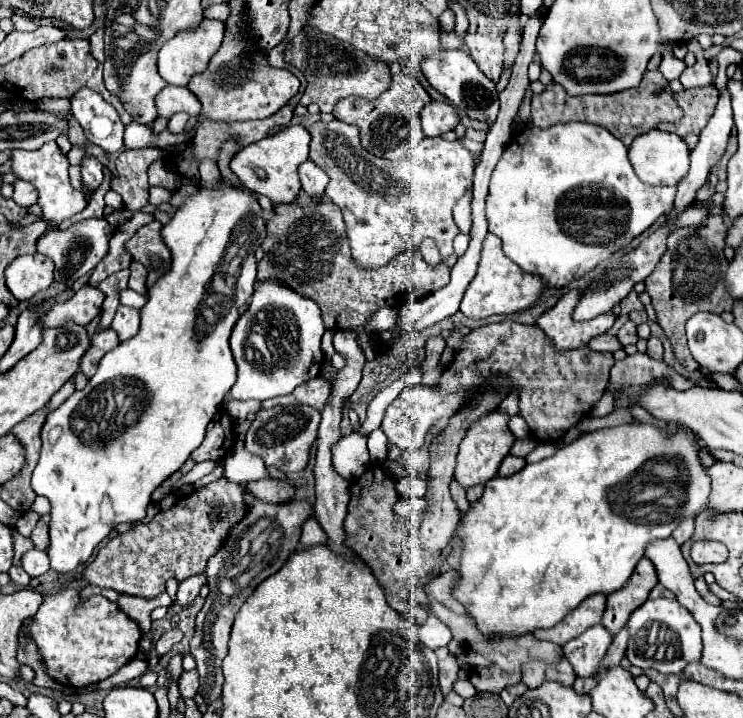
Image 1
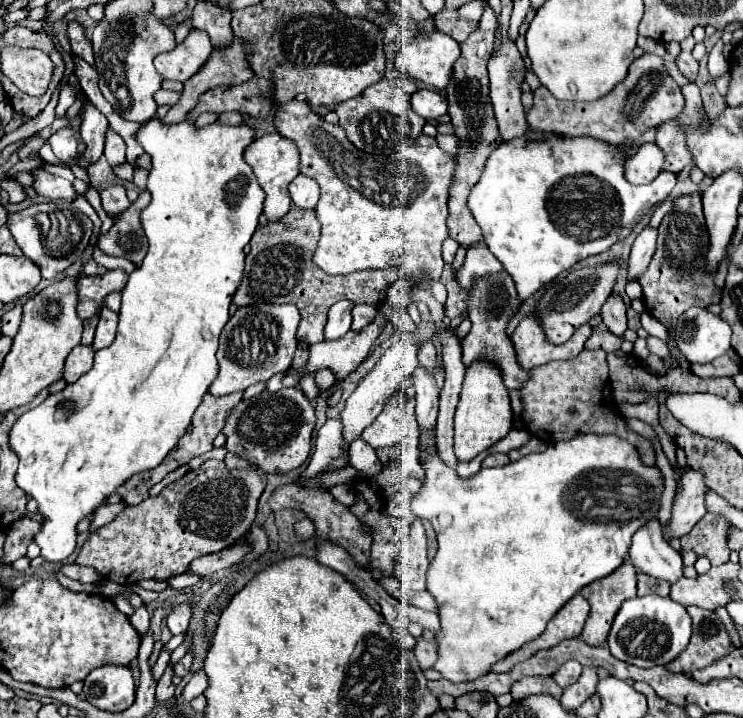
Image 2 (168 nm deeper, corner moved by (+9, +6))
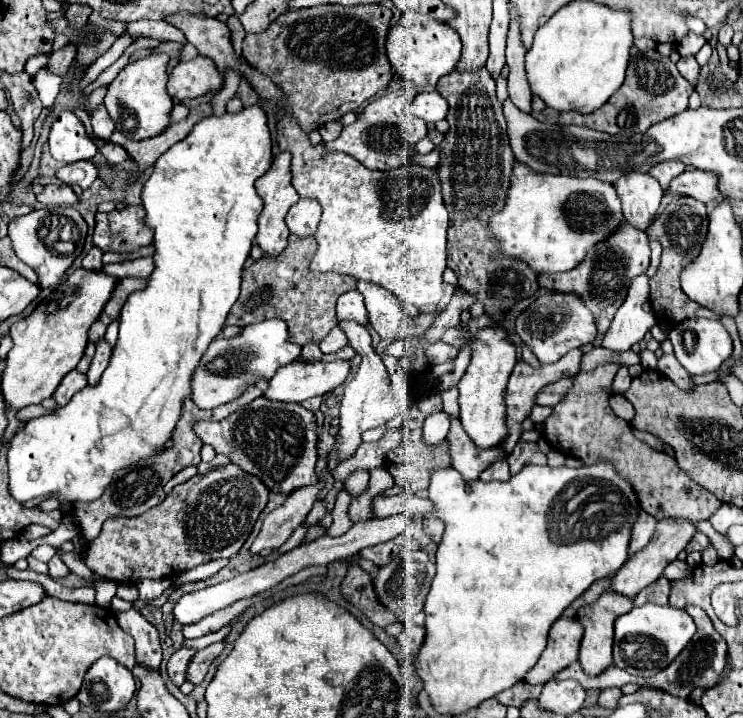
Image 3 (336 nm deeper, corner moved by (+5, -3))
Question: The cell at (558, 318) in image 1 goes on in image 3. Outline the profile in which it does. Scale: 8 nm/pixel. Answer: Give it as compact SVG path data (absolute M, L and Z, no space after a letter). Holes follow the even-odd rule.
M572 349L572 351L566 353L560 361L556 361L556 363L552 363L552 365L544 365L544 363L542 363L540 367L532 367L532 365L528 365L524 359L518 359L518 363L516 363L512 375L510 375L508 389L506 389L506 413L508 413L508 429L510 429L510 435L508 435L508 437L504 439L504 443L502 443L502 449L504 449L506 453L512 453L514 445L516 445L518 439L520 439L520 433L522 433L520 425L522 425L522 421L528 417L530 409L534 407L534 397L536 397L536 393L538 393L544 385L548 385L548 383L554 383L554 381L558 381L558 379L562 379L562 377L572 377L572 375L576 375L576 373L580 371L580 361L582 361L582 351L580 351L580 349Z

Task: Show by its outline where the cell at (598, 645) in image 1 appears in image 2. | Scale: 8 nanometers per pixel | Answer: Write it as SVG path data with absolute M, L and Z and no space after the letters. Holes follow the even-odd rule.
M568 662L568 664L562 664L552 678L554 678L554 682L556 682L560 688L568 688L570 684L574 684L574 682L578 680L580 672L582 672L582 666L580 666L580 664Z

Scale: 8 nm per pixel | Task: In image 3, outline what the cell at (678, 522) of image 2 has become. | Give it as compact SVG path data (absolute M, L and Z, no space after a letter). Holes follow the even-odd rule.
M662 519L662 521L658 521L656 533L654 533L652 541L646 545L646 549L642 549L640 553L634 553L630 557L630 561L626 561L624 567L612 577L612 589L616 593L636 597L640 593L640 589L654 583L662 575L666 565L670 565L678 557L678 553L686 549L686 545L694 537L694 533L696 533L694 521L688 521L688 519Z

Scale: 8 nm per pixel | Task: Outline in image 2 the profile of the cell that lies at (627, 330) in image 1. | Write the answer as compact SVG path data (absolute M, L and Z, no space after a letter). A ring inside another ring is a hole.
M618 294L608 296L608 300L604 302L604 306L600 310L600 316L610 332L614 332L616 336L624 334L624 330L626 330L626 306Z

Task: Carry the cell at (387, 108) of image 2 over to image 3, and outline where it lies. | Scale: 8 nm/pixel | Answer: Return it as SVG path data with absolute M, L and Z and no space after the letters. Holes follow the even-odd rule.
M414 89L390 91L378 99L372 99L356 117L356 121L342 129L336 141L328 143L330 151L344 151L358 159L368 169L388 171L400 167L416 155L416 143L426 137L426 123L410 113L410 103L416 97Z

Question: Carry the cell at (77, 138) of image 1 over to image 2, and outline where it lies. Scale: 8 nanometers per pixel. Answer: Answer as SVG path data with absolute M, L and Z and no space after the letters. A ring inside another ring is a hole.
M69 84L65 85L59 94L59 99L57 106L55 108L55 113L58 117L62 117L65 115L67 109L71 107L71 105L75 101L75 90Z

